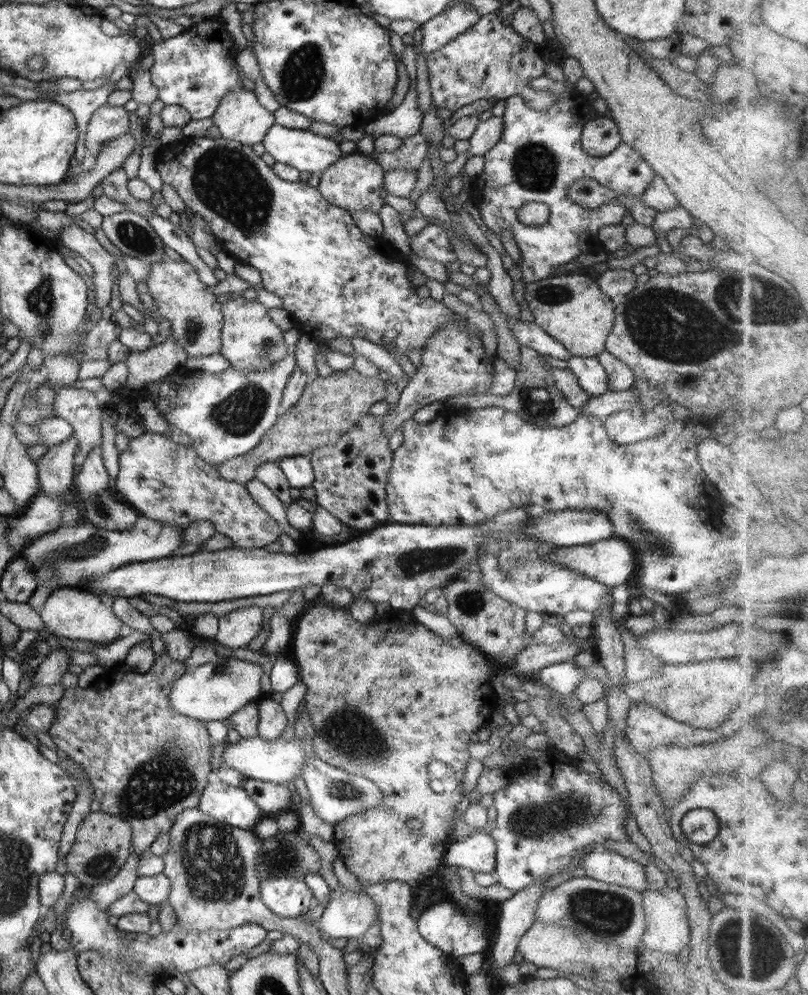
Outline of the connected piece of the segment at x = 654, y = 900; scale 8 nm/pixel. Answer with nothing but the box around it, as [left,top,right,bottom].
[641,888,690,955]

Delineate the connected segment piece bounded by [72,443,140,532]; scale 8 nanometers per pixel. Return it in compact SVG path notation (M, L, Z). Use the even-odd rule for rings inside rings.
M95 443L84 465L77 468L72 486L79 496L82 520L86 520L102 530L125 532L134 527L140 514L120 498L113 483L114 480L110 478L104 467L101 443Z

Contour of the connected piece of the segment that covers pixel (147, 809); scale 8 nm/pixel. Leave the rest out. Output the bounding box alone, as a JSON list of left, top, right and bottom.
[49,650,215,855]

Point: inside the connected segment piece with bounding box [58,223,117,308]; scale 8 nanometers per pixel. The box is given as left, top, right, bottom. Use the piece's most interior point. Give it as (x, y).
(77, 237)

